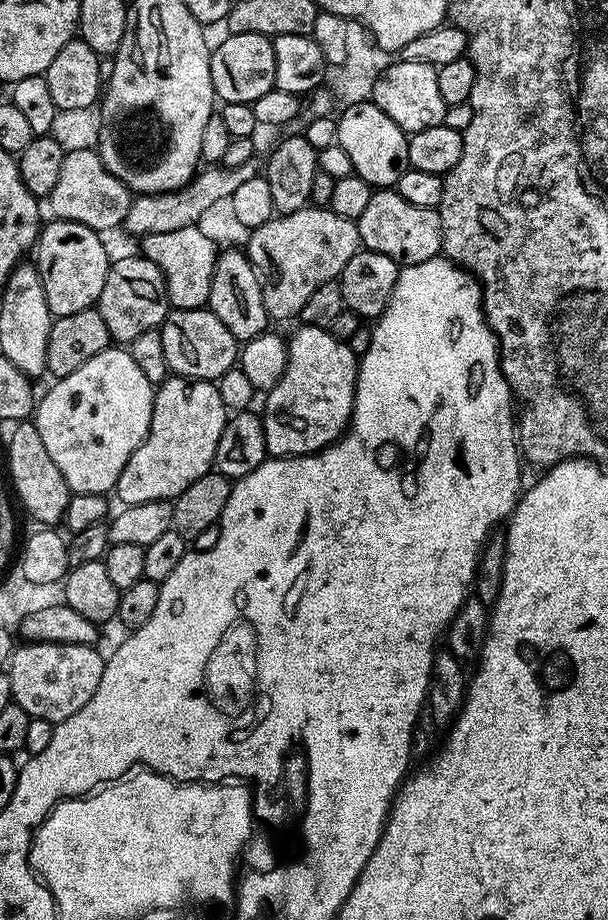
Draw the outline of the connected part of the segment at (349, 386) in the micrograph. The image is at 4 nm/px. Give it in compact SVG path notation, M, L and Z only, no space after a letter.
M304 324L288 340L288 361L282 378L267 393L262 419L268 456L308 456L335 444L352 422L352 407L356 397L357 353L352 353L351 343L334 338L331 331Z

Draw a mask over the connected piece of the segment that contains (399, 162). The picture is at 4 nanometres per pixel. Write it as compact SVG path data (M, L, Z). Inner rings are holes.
M371 99L345 107L336 121L336 143L350 154L353 173L376 190L395 189L398 178L408 171L408 138L409 133L401 130L390 114L382 114Z

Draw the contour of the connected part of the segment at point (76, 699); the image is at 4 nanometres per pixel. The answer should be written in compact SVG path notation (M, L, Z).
M24 642L13 651L8 662L7 673L12 687L12 698L15 704L22 706L30 718L59 722L70 718L90 698L94 698L94 690L98 690L98 682L102 682L102 670L105 657L99 656L97 650L90 644L42 644L39 642Z

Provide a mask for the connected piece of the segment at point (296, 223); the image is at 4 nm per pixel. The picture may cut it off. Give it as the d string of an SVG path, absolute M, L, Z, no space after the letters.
M309 206L299 208L297 212L277 214L270 222L251 229L249 236L252 237L246 245L248 261L252 263L252 268L258 274L262 286L262 302L273 321L288 320L291 316L299 317L302 306L306 306L310 294L314 294L318 286L337 279L346 262L350 262L350 258L354 258L354 254L362 248L356 221L334 214L331 207Z

